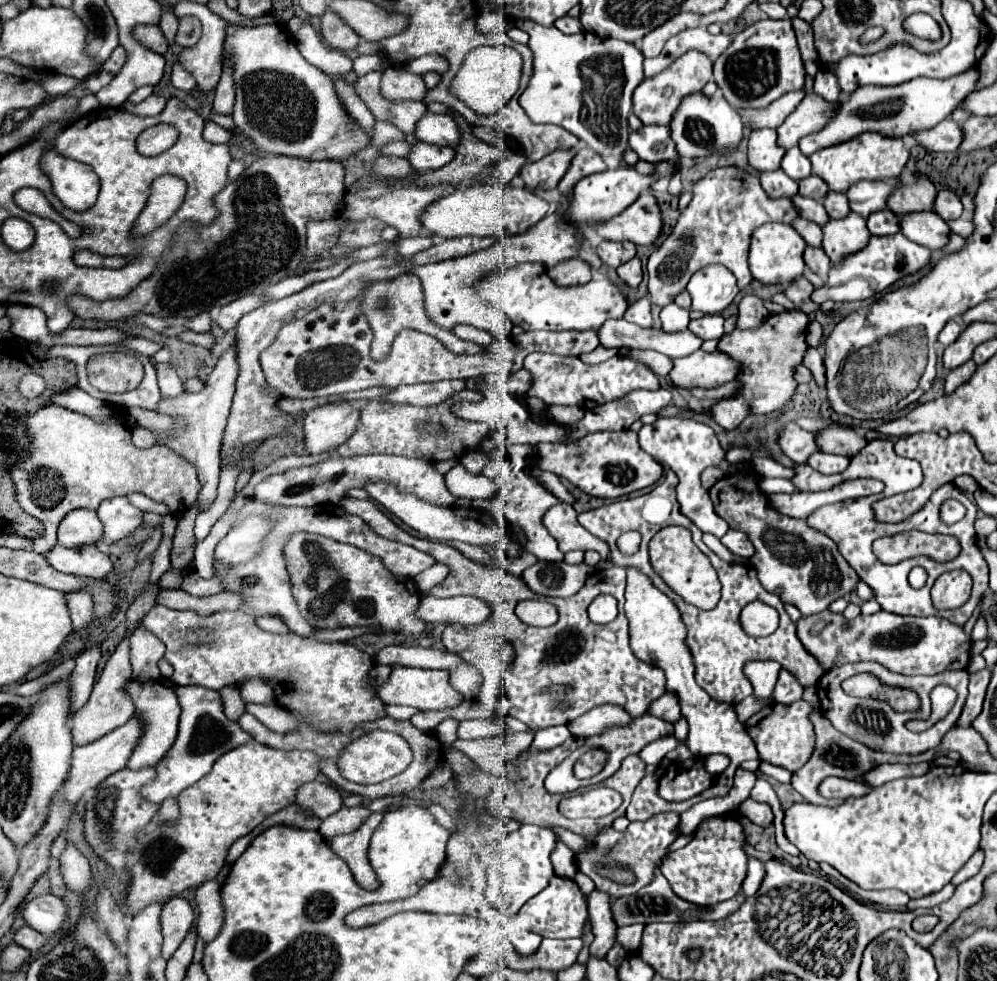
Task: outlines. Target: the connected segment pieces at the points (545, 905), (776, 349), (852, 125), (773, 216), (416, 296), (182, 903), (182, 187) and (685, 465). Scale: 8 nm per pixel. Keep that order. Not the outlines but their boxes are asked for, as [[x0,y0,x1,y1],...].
[[515,876,586,938],[712,310,808,430],[798,68,980,156],[648,166,798,306],[362,274,484,360],[162,896,194,960],[134,174,186,234],[638,418,730,538]]

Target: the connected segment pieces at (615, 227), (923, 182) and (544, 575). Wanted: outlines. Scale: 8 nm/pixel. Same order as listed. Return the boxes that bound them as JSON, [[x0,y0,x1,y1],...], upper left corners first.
[[592,194,662,244],[888,174,936,216],[522,560,590,598]]

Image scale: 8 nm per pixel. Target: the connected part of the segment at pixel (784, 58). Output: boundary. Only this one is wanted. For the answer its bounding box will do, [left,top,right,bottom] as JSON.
[714,20,804,108]

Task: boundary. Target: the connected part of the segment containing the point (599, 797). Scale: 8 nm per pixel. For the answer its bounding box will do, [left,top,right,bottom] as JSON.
[560,786,622,818]

